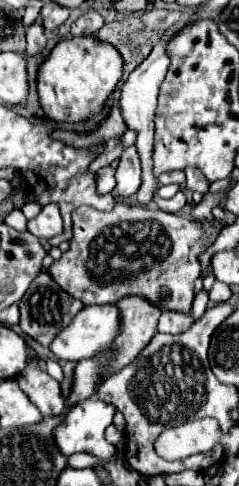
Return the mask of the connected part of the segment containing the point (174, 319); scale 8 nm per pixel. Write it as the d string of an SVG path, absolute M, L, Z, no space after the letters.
M163 311L157 329L159 329L159 333L177 335L177 333L183 333L185 329L189 329L191 323L193 323L191 315L173 315L171 311Z

